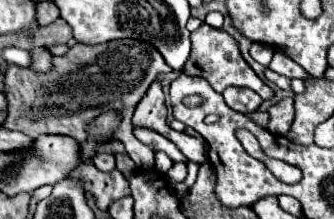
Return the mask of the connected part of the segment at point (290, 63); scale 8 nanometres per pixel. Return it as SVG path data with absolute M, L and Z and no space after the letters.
M275 51L273 53L273 61L269 63L269 69L277 71L279 75L285 75L285 77L291 77L291 79L311 79L309 73L305 73L305 69L301 69L301 65L293 59L289 59L285 53L281 51Z

